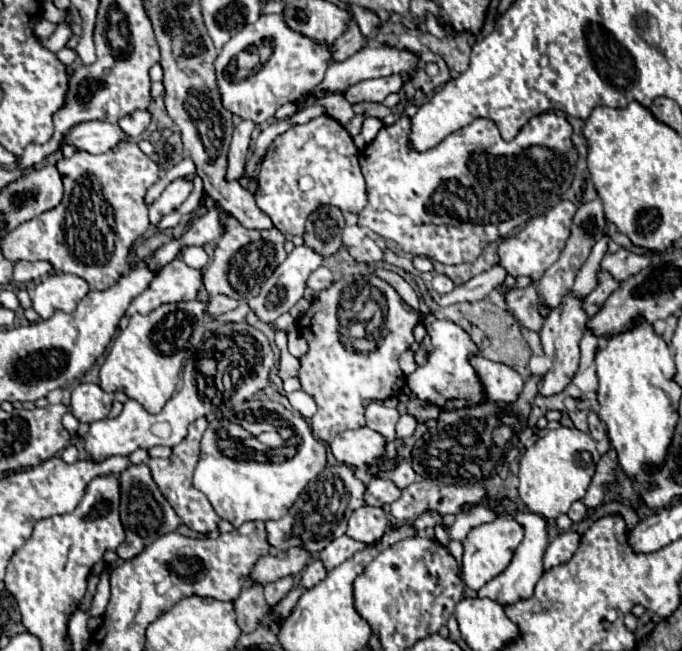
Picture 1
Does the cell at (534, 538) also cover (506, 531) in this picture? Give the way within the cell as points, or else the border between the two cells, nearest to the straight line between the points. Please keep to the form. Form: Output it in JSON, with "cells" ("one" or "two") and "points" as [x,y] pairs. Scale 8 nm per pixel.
{"cells":"two","points":[[477,594],[479,589],[482,589],[491,579],[505,571],[511,559],[513,559],[517,547],[523,541],[524,529],[513,518],[517,512]]}

